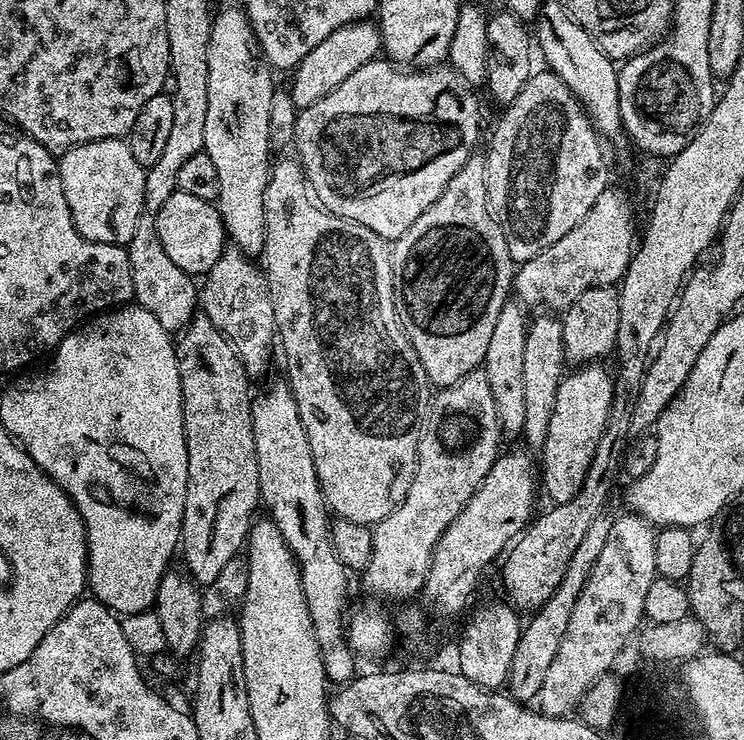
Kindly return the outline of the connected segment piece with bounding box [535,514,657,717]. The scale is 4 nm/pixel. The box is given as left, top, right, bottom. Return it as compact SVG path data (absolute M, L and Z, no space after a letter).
M627 514L628 516L616 516L612 521L612 529L609 538L594 562L590 570L589 580L582 587L574 602L574 614L570 614L570 624L566 626L566 634L562 634L562 646L558 646L558 654L554 654L554 662L546 669L546 678L542 678L542 686L538 690L535 703L539 711L545 716L567 717L568 712L577 707L579 700L592 681L605 675L608 668L616 660L620 647L641 627L645 619L644 603L646 602L646 590L650 590L652 581L657 579L656 566L654 564L654 550L656 549L657 529L643 516Z

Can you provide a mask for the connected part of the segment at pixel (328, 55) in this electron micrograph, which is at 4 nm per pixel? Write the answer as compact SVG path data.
M372 22L348 24L345 28L334 30L334 34L330 34L330 38L322 38L322 42L318 42L318 46L314 46L314 50L310 50L310 54L306 54L306 58L302 58L302 62L297 64L294 69L296 81L292 84L290 95L297 109L308 108L314 102L318 102L318 98L326 98L326 94L330 94L330 90L342 86L342 82L346 82L346 78L350 78L350 74L354 74L354 70L358 70L358 66L366 66L366 62L377 59L381 52L380 29Z

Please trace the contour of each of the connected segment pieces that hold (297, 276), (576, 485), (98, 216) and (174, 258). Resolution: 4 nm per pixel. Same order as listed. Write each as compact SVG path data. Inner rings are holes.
M295 159L284 160L280 165L277 163L271 169L268 177L268 185L266 186L266 198L264 199L264 213L266 214L266 234L264 235L264 251L262 253L262 271L268 278L268 289L270 290L270 302L274 306L274 318L276 319L276 330L278 333L279 347L284 347L284 360L288 363L288 377L286 383L291 388L294 398L298 402L298 414L302 418L302 426L306 430L306 438L310 442L310 454L314 454L314 470L318 474L318 482L320 489L324 492L324 502L329 509L339 519L349 520L350 522L358 522L365 526L374 526L382 518L386 518L395 510L399 504L406 498L406 494L410 490L410 482L416 473L416 455L418 454L418 446L420 445L420 433L424 431L424 421L430 411L432 397L434 395L433 385L428 382L426 370L422 370L422 362L418 358L418 354L414 350L414 346L410 342L410 338L404 329L404 321L401 313L398 311L398 297L396 295L396 275L394 274L394 266L392 265L392 250L389 241L383 240L378 234L374 234L374 230L370 230L366 226L362 226L356 220L347 220L341 216L336 216L333 212L329 212L324 207L322 201L316 196L316 191L312 189L312 183L308 180L308 175L304 169L300 167Z
M593 362L577 367L558 386L558 398L554 398L554 415L550 418L550 430L546 430L546 442L538 452L538 480L542 492L549 496L552 504L565 504L578 494L598 442L606 430L606 422L612 405L614 391L613 373Z
M117 138L78 144L59 157L58 167L78 234L95 244L127 246L144 212L146 190L146 169L130 154L127 142Z
M178 190L174 194L170 194L170 198L166 198L166 202L160 207L159 212L155 213L155 218L156 233L158 238L162 238L162 250L166 250L166 255L170 258L170 262L174 262L174 266L187 272L189 276L203 277L220 260L226 247L226 233L224 219L220 217L219 207L213 201L194 198L194 194L186 194Z

